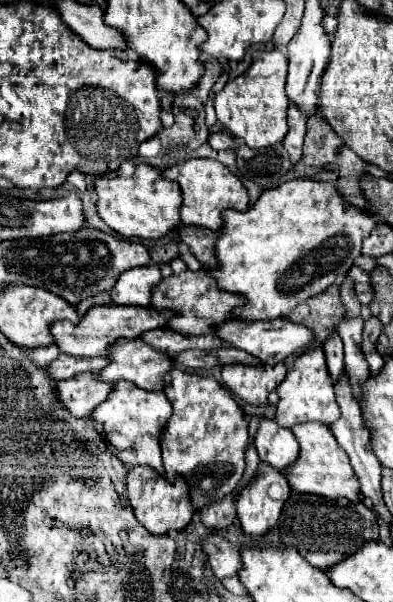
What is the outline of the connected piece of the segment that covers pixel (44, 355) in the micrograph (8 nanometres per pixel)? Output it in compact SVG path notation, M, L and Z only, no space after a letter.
M49 345L49 347L35 349L35 351L25 349L25 353L27 353L27 357L29 357L35 365L49 365L51 361L55 361L55 359L57 359L59 349L57 349L57 345Z

